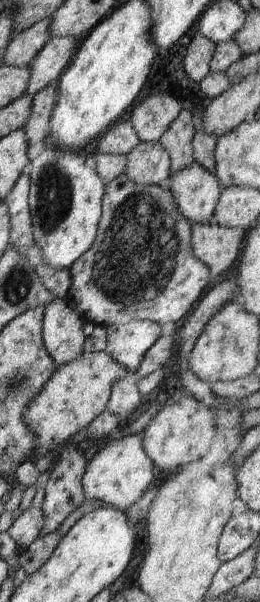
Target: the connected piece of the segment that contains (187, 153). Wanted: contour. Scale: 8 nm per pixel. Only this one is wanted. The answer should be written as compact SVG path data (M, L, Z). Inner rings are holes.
M182 110L171 126L161 135L159 143L170 156L170 170L178 171L194 160L192 140L194 137L194 116L189 110Z

